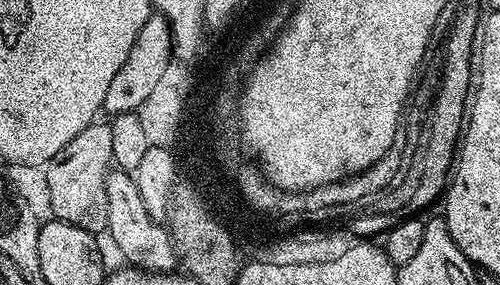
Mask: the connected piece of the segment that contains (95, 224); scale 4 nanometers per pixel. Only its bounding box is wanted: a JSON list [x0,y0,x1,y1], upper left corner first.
[44,119,114,235]

